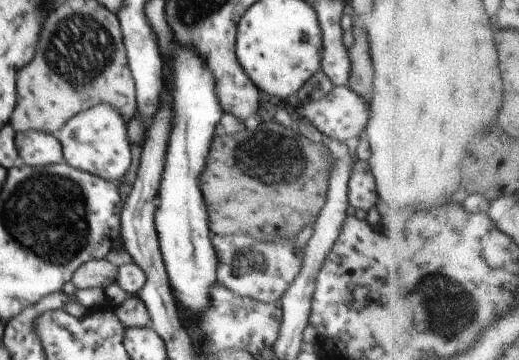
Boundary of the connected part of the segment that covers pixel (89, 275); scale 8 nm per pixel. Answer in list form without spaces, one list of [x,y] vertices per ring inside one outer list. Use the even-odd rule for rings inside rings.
[[[107,259],[92,260],[81,265],[70,280],[79,290],[109,287],[117,281],[119,267]]]

